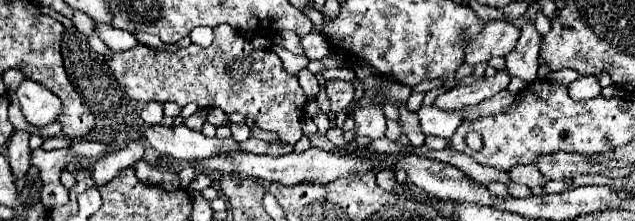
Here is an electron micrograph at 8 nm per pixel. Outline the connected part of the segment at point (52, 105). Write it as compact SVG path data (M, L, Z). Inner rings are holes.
M24 79L16 91L20 105L24 109L24 117L34 127L44 127L48 123L54 123L56 117L62 111L62 103L52 91L48 91L44 85L36 85L36 81Z

